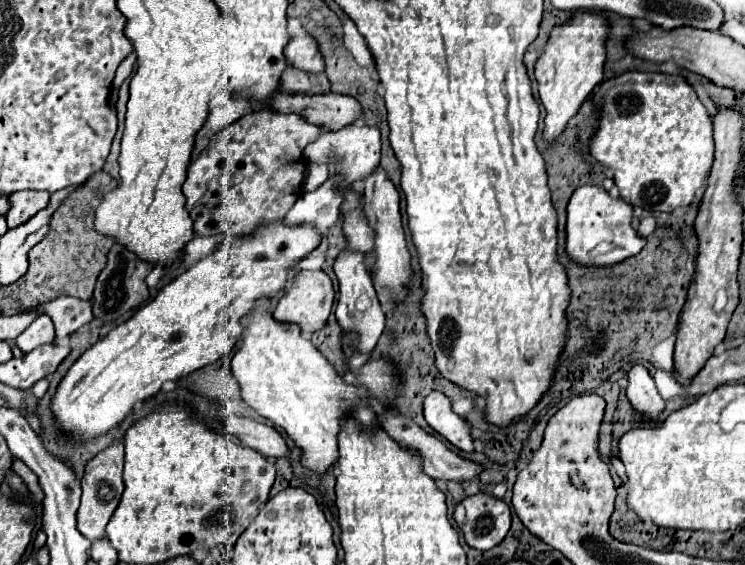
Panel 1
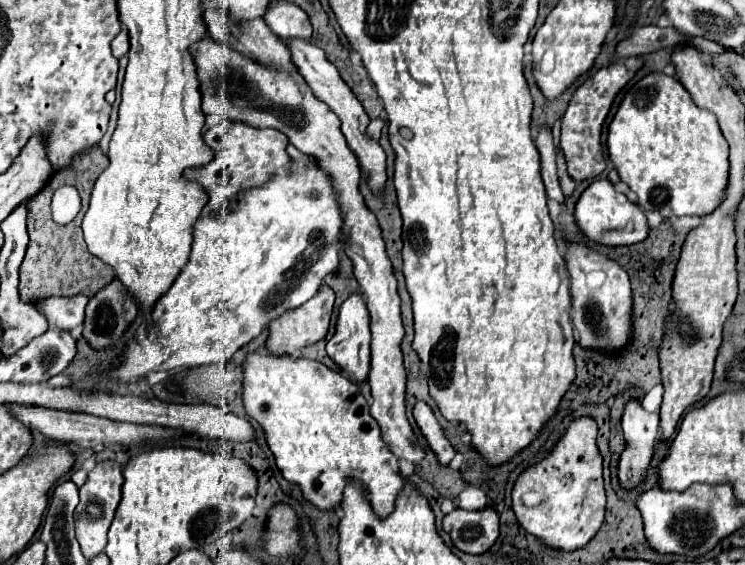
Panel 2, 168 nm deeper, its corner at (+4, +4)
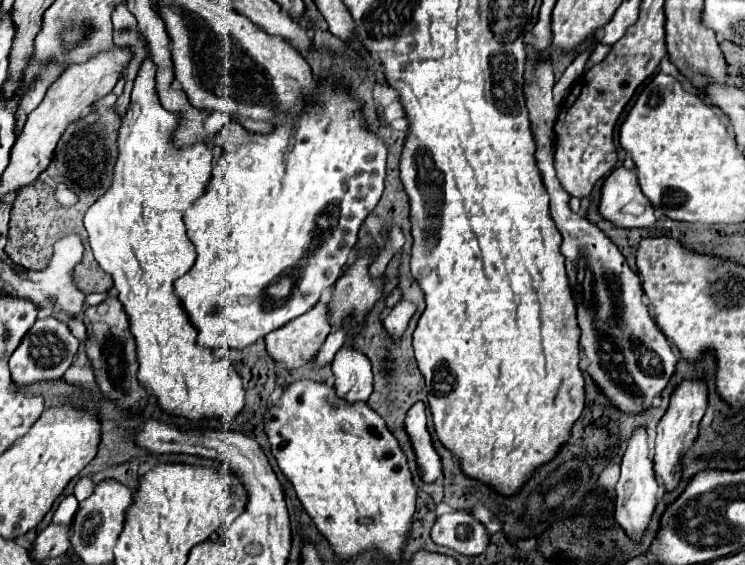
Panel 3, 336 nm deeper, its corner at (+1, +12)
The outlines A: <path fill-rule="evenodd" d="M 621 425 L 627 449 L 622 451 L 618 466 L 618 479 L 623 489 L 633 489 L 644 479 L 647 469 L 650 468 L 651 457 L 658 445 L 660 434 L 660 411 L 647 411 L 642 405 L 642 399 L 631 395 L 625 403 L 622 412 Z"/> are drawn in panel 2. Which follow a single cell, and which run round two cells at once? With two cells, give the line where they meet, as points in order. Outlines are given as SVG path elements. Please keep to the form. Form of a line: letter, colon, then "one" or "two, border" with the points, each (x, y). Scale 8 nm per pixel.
A: one

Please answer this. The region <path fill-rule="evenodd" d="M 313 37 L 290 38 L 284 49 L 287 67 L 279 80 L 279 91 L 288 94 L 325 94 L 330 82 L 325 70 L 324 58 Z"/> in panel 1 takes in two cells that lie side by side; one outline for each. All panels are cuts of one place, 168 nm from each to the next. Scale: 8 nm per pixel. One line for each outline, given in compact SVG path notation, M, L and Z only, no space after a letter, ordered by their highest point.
M295 36L290 38L284 49L285 59L293 68L304 72L317 73L325 70L324 58L313 37Z
M287 63L285 71L279 80L279 91L288 94L325 94L330 91L330 82L324 71L312 73L293 68Z

